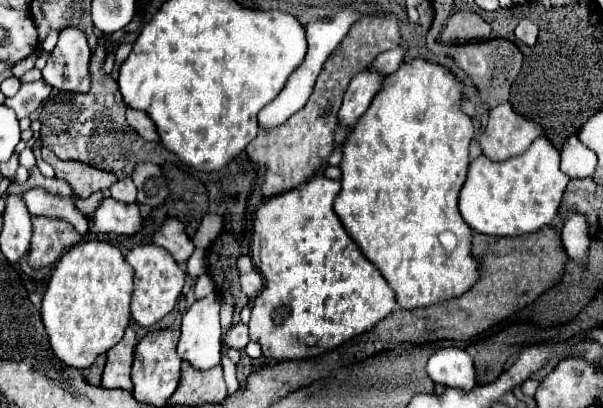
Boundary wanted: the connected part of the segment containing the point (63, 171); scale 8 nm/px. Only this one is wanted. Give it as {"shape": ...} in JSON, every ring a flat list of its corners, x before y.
{"shape":[[47,146,41,148,41,156,53,166,55,178,65,180,79,198,89,198,93,192,107,190,117,182,117,176,113,176,111,172,103,172,81,162,59,160]]}

